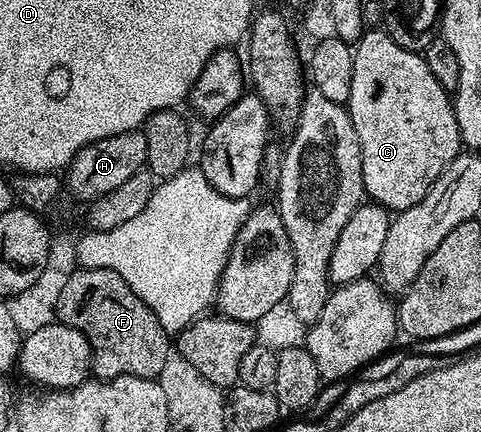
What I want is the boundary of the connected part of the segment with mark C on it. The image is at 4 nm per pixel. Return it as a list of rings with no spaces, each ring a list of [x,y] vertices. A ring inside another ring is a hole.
[[[368,29],[354,43],[352,52],[354,57],[354,77],[350,81],[350,97],[347,101],[348,115],[352,118],[354,129],[358,133],[358,145],[362,153],[362,177],[364,178],[364,193],[371,202],[380,204],[381,207],[387,207],[389,212],[397,213],[410,209],[416,202],[422,201],[427,191],[436,182],[439,175],[447,169],[452,161],[462,151],[460,142],[460,130],[458,129],[458,121],[456,120],[456,108],[453,100],[450,98],[449,92],[442,89],[442,85],[438,85],[438,80],[434,77],[434,73],[430,73],[430,65],[426,65],[423,54],[419,51],[411,51],[410,49],[402,49],[402,45],[398,45],[388,36],[388,32],[383,29]]]

